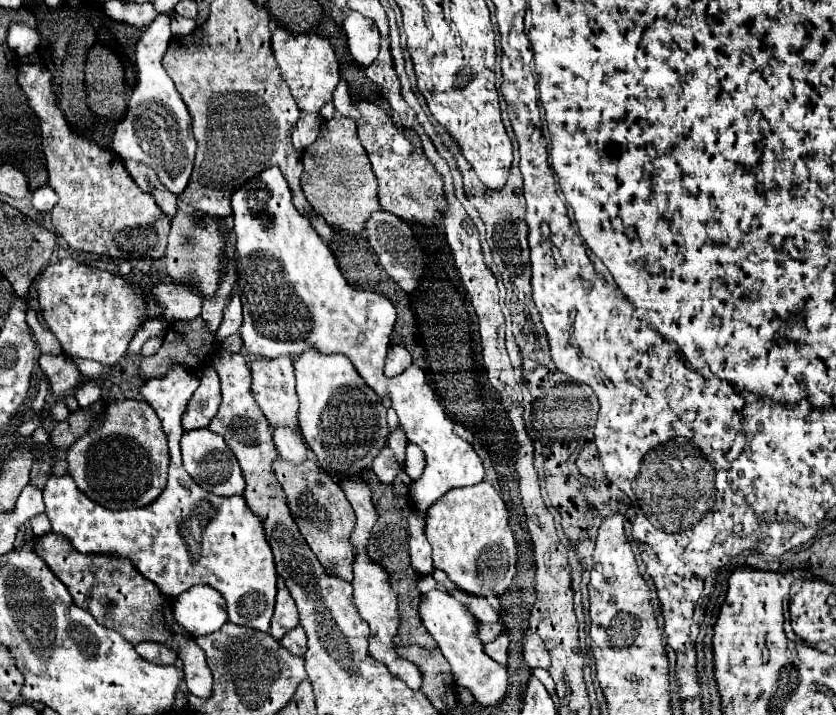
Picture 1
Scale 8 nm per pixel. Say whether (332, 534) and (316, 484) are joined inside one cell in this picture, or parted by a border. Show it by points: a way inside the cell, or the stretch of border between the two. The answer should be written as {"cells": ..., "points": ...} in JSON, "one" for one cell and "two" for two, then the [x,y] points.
{"cells":"one","points":[[334,523]]}

